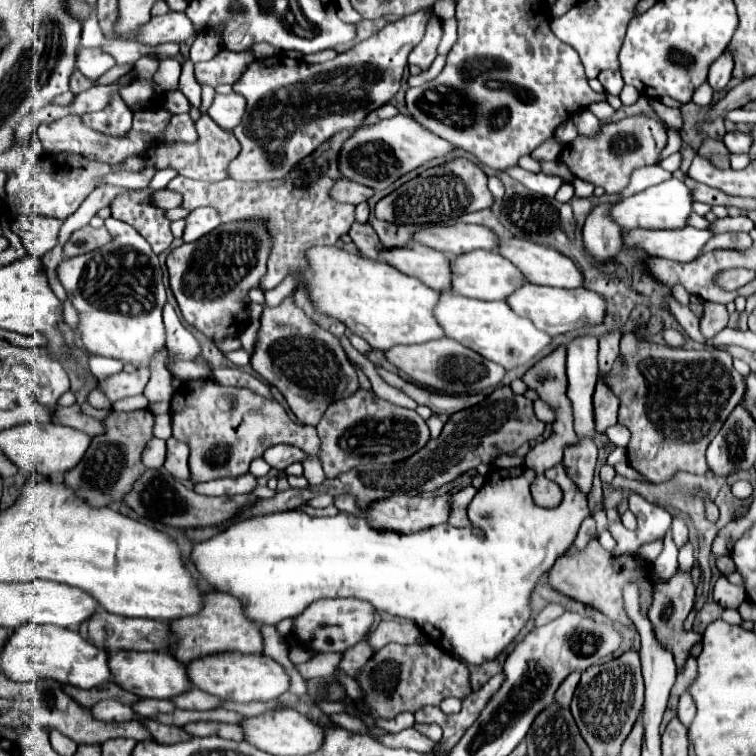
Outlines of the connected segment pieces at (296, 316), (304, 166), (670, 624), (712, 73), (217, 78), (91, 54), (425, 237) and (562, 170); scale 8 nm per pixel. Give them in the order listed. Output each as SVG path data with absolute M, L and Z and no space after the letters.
M287 297L279 307L263 305L261 331L251 359L251 367L283 393L291 411L305 425L317 425L331 399L349 397L359 387L357 373L341 343L329 331L323 331L307 319L293 303L293 297Z
M339 131L329 143L323 143L311 157L303 159L283 181L263 181L263 183L241 183L241 181L191 181L187 177L175 177L169 181L167 189L183 195L183 209L213 207L219 211L223 223L237 219L267 219L267 229L273 235L273 249L267 263L267 275L263 277L263 291L273 289L283 281L287 273L299 271L303 267L303 253L311 245L335 245L337 239L349 231L355 221L355 205L331 201L331 185L345 179L337 167L337 153L351 131Z
M677 571L677 575L673 575L667 583L655 587L653 597L655 599L653 599L653 605L649 609L649 621L653 625L653 633L655 633L657 641L673 653L677 673L679 673L685 667L685 661L689 657L689 649L701 639L699 635L687 635L687 631L683 629L683 623L685 623L685 619L687 619L687 615L693 607L693 599L695 599L695 585L691 581L691 575L683 573L683 571Z
M729 47L719 55L719 59L713 61L713 65L709 67L709 83L715 91L721 91L727 87L729 79L733 73L733 55L729 51Z
M221 49L211 61L195 65L195 81L199 85L211 85L211 87L217 87L221 83L233 85L245 73L251 61L255 61L255 55L249 49L241 53Z
M79 49L77 65L79 65L79 71L87 79L95 81L103 73L107 73L111 67L115 67L115 59L107 53L103 53L101 49Z
M429 225L413 233L413 241L437 249L445 255L459 255L473 249L495 249L497 235L481 225Z
M543 161L543 173L545 175L557 175L563 181L573 181L573 173L567 171L567 165L561 161Z

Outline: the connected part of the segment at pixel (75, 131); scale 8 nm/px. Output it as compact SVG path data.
M67 115L67 117L63 117L63 119L59 119L51 125L41 125L39 127L39 137L41 137L47 153L71 151L71 153L79 153L79 155L85 155L85 157L91 157L91 159L101 159L101 161L107 161L107 163L119 163L133 153L141 153L153 141L151 137L143 137L143 133L135 133L135 131L129 131L125 137L107 137L107 135L95 133L95 131L87 129L79 121L77 115Z

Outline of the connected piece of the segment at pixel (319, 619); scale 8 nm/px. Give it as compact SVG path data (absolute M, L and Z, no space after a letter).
M319 599L319 601L311 603L299 617L293 619L291 635L295 635L297 645L301 645L305 649L321 651L321 653L329 653L329 651L343 653L367 635L371 623L373 623L373 613L375 613L375 609L371 605L367 605L367 601Z

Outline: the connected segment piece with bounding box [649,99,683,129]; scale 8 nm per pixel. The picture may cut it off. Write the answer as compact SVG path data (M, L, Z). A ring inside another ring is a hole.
M649 99L649 103L651 103L655 115L657 115L667 127L677 127L677 129L681 129L681 123L683 123L683 121L681 121L681 113L679 113L677 107L665 107L659 99Z

